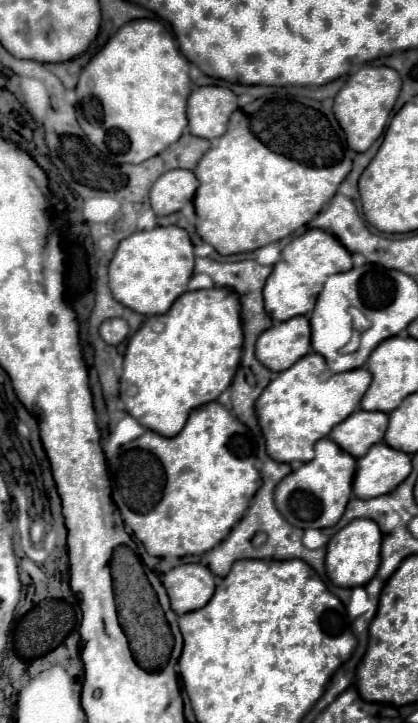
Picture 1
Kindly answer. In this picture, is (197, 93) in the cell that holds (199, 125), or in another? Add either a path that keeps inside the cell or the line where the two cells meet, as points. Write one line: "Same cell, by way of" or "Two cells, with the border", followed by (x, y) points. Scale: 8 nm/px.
Same cell, by way of (206, 124)

